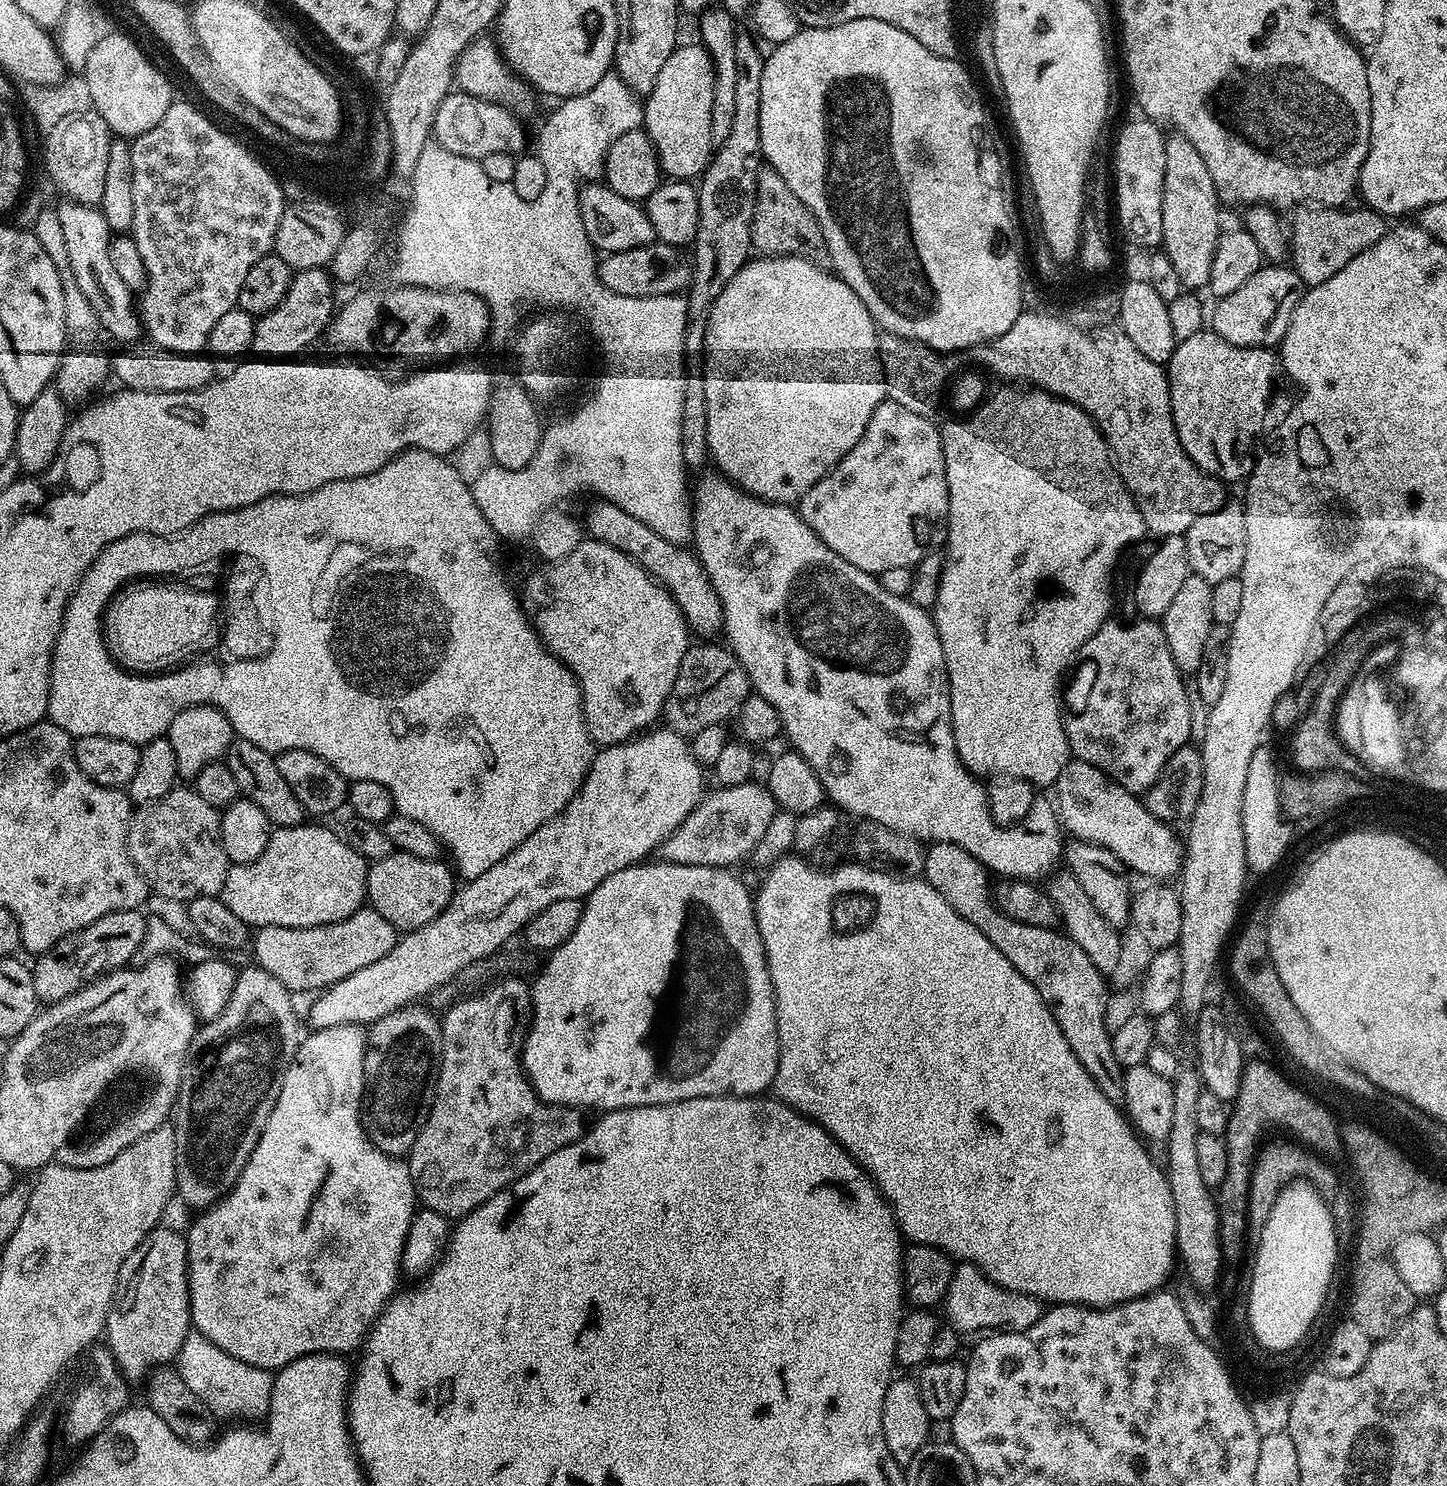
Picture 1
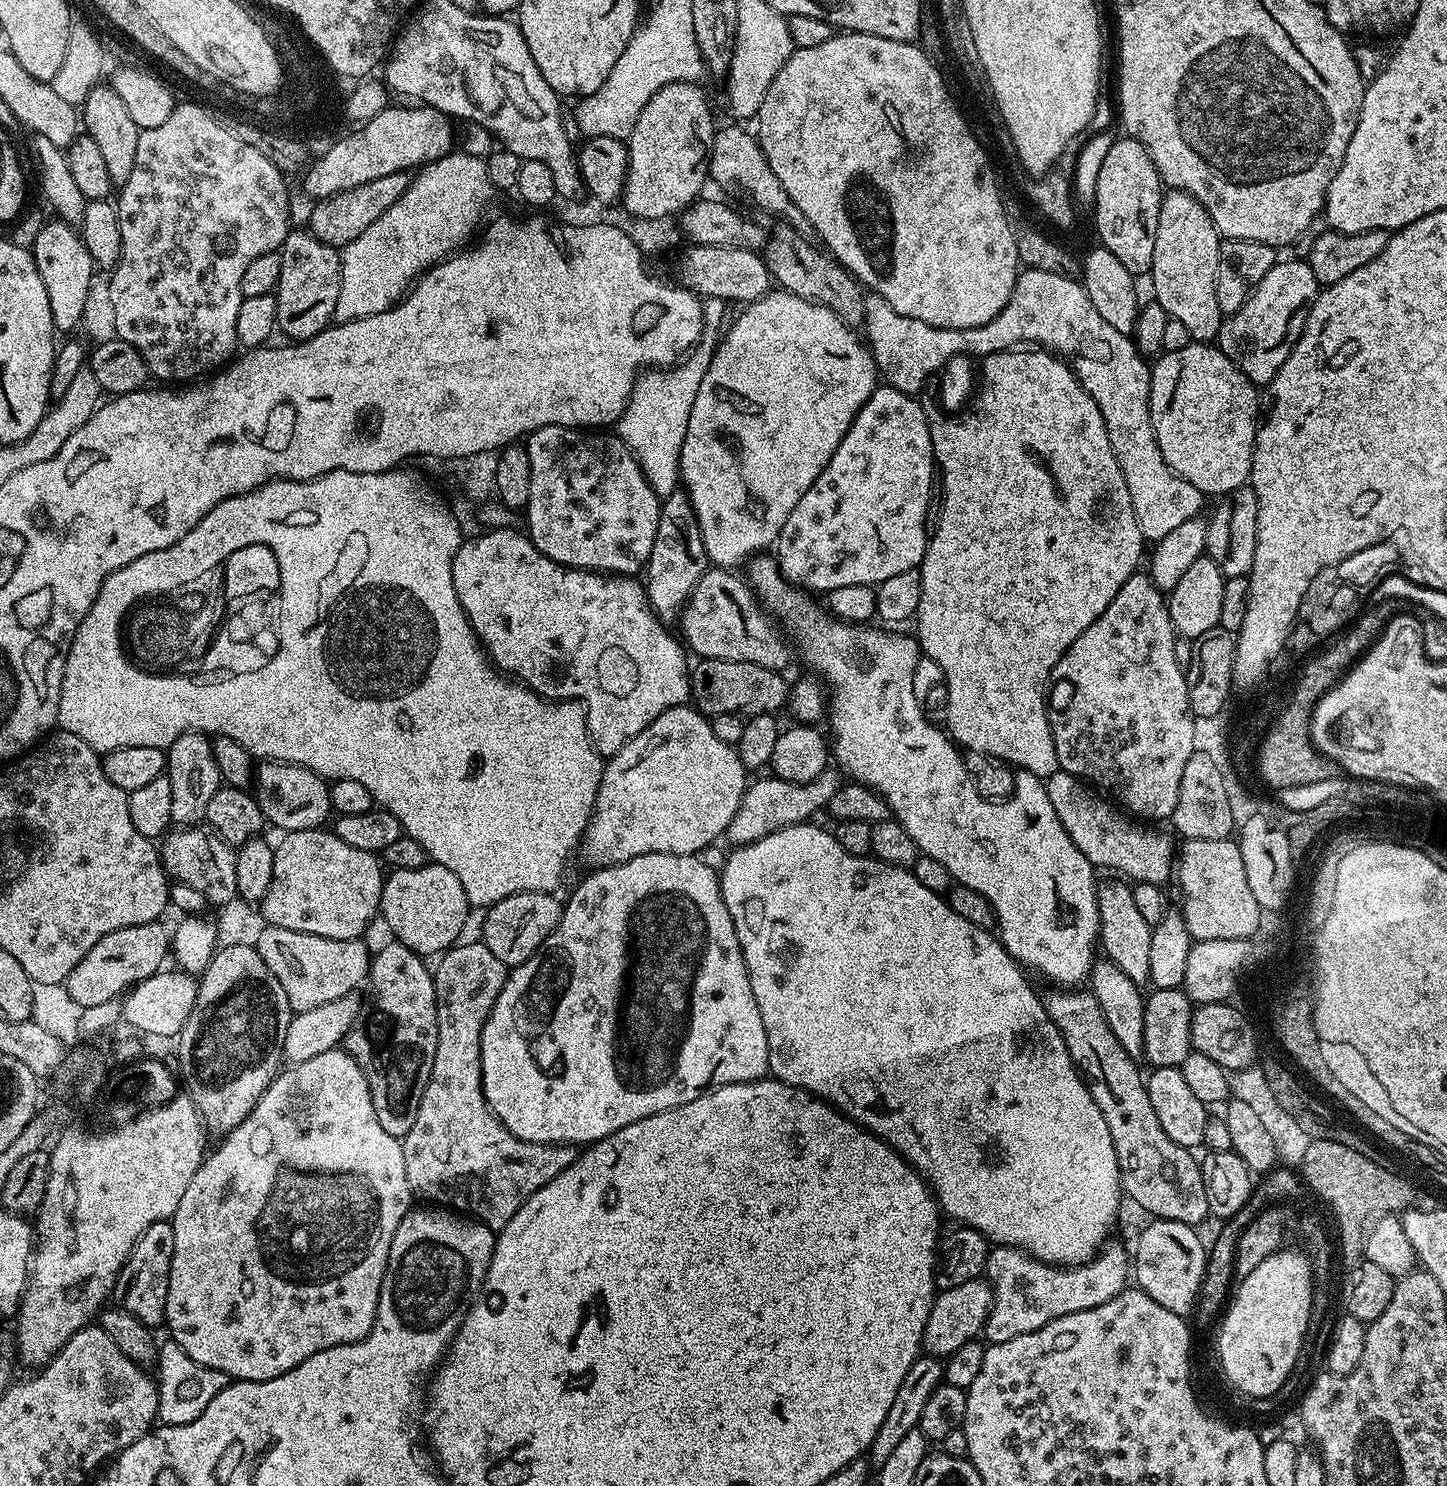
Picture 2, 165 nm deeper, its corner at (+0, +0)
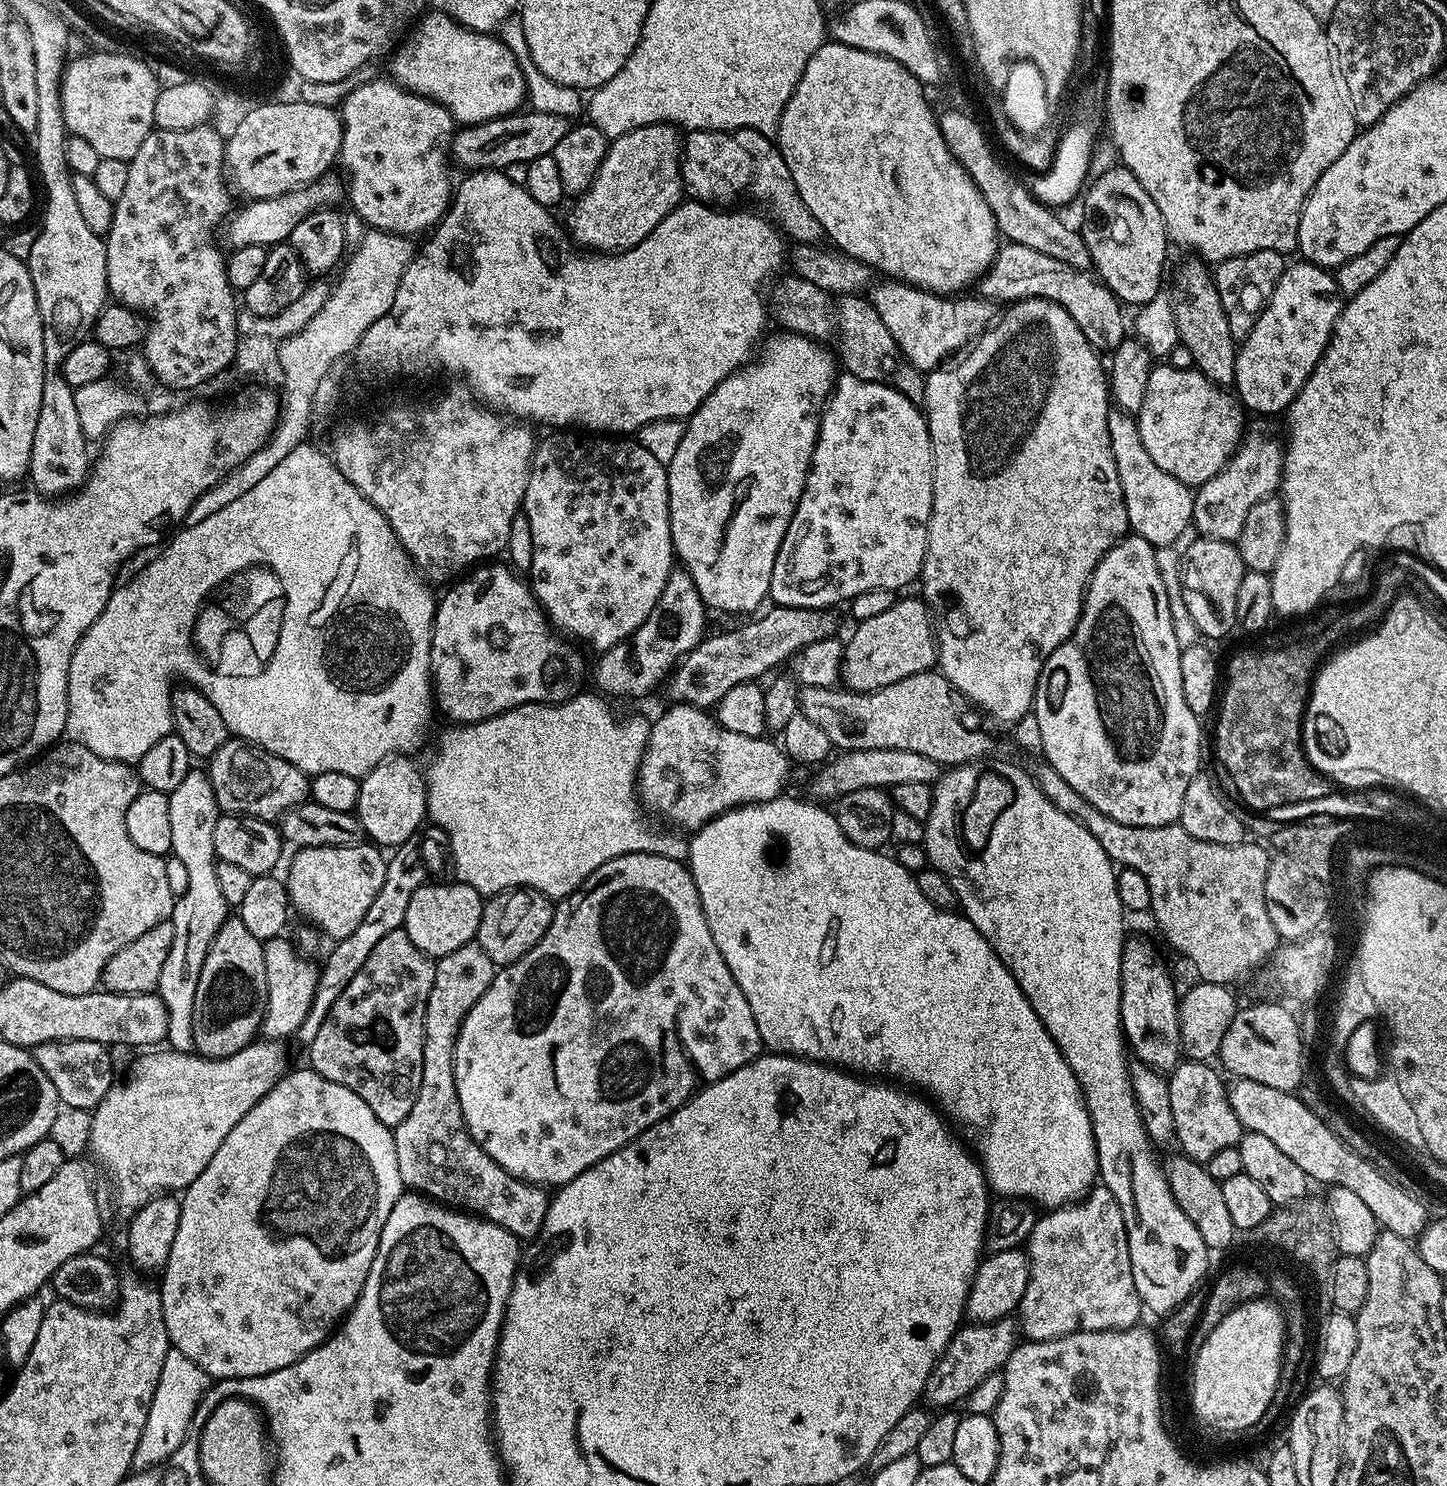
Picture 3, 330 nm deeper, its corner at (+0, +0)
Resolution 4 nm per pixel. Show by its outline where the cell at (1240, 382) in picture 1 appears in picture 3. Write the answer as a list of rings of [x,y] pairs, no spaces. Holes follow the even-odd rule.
[[[1160,362],[1153,367],[1150,383],[1146,385],[1146,398],[1142,398],[1142,410],[1138,414],[1140,441],[1146,446],[1146,454],[1150,454],[1166,474],[1174,474],[1183,484],[1199,486],[1221,472],[1240,447],[1246,427],[1244,416],[1246,412],[1239,399],[1221,385],[1209,382],[1196,367],[1178,370],[1173,364]]]

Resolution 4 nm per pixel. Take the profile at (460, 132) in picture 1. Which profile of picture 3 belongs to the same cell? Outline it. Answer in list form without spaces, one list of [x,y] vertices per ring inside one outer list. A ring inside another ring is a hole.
[[[325,174],[314,182],[302,186],[293,192],[275,196],[269,200],[253,200],[245,203],[245,208],[237,207],[229,215],[222,228],[222,236],[228,239],[229,249],[242,246],[262,246],[269,249],[274,244],[283,244],[294,234],[294,226],[302,222],[311,212],[318,212],[321,208],[335,209],[339,200],[346,196],[346,184],[339,175]]]

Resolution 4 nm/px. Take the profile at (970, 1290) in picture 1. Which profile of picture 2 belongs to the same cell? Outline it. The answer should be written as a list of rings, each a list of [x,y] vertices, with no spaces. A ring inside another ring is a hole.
[[[1105,1243],[1092,1259],[1075,1266],[1047,1264],[1011,1244],[993,1247],[983,1270],[992,1286],[992,1309],[984,1323],[983,1339],[988,1344],[1010,1342],[1018,1334],[1030,1334],[1030,1330],[1054,1322],[1054,1318],[1110,1302],[1110,1298],[1124,1291],[1130,1280],[1129,1249],[1127,1252],[1122,1245],[1112,1243]]]

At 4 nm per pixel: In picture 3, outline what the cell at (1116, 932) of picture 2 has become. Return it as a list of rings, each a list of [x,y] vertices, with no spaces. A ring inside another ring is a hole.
[[[1129,935],[1122,950],[1120,1026],[1131,1053],[1141,1064],[1161,1074],[1171,1073],[1182,1060],[1180,1006],[1172,976],[1160,952],[1144,936]]]

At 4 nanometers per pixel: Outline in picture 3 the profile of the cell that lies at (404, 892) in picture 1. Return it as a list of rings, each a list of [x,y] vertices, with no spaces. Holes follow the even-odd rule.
[[[425,882],[421,888],[414,890],[414,898],[410,898],[403,927],[410,942],[414,942],[418,950],[433,958],[450,954],[458,950],[458,946],[473,943],[485,906],[478,890],[459,882],[440,883],[444,882]]]

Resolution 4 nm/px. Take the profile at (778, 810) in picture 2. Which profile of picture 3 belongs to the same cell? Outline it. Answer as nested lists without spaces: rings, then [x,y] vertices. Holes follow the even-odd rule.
[[[891,748],[890,750],[844,752],[837,755],[835,760],[836,764],[829,763],[827,767],[820,770],[825,770],[825,772],[818,773],[816,781],[812,784],[813,794],[811,793],[811,795],[824,802],[828,802],[831,796],[832,800],[863,788],[891,790],[898,786],[906,786],[907,783],[926,782],[932,784],[942,774],[941,765],[934,762],[933,759],[923,757],[922,754],[911,753],[910,750],[894,750]]]

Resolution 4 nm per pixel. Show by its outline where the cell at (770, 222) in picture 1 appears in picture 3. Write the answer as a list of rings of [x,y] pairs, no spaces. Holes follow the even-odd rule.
[[[860,294],[839,297],[834,304],[834,328],[838,336],[840,332],[838,360],[847,375],[890,386],[906,398],[923,401],[925,373],[917,370],[902,354],[898,342],[894,342],[894,334],[890,334],[882,318],[878,318],[878,310],[874,310],[871,299]]]

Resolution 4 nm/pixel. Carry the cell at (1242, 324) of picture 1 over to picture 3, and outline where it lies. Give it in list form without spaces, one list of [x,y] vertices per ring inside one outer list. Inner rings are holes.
[[[1289,263],[1285,267],[1274,286],[1274,294],[1270,294],[1258,322],[1254,322],[1254,330],[1250,330],[1245,340],[1239,341],[1236,349],[1235,395],[1249,413],[1256,412],[1252,414],[1259,414],[1264,418],[1275,417],[1275,412],[1287,413],[1289,406],[1296,400],[1296,395],[1302,390],[1306,378],[1310,378],[1314,366],[1318,366],[1328,340],[1332,337],[1336,319],[1340,317],[1342,293],[1336,284],[1335,275],[1316,264],[1299,263]]]

